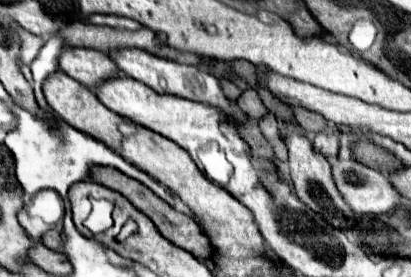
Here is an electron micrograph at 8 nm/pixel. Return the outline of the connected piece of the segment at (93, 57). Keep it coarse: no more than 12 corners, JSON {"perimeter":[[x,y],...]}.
{"perimeter":[[64,47],[58,65],[86,87],[120,73],[106,53]]}

